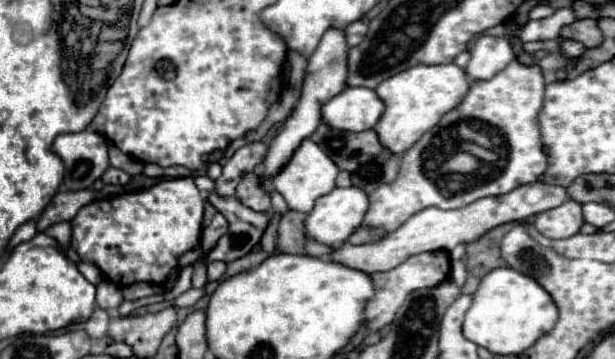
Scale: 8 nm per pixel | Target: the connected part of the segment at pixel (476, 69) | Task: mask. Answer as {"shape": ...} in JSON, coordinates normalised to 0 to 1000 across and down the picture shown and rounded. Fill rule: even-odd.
{"shape":[[[787,97],[774,120],[777,125],[767,131],[767,159],[754,192],[767,226],[800,220],[836,164],[836,142],[823,103]]]}

